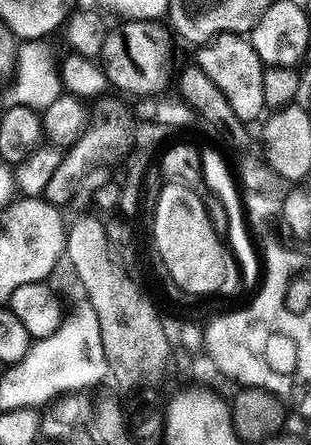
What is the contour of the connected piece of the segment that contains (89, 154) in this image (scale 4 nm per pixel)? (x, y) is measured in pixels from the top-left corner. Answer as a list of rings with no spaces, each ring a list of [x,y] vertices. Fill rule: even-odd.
[[[104,94],[94,101],[95,112],[90,113],[89,123],[84,128],[77,142],[72,148],[66,149],[59,157],[59,165],[49,178],[49,186],[45,193],[45,199],[56,206],[64,206],[75,196],[75,191],[79,188],[79,183],[86,181],[91,173],[106,169],[106,164],[115,164],[126,161],[131,156],[136,147],[135,124],[137,117],[132,105],[126,99],[115,94]],[[123,99],[123,100],[118,100]]]

